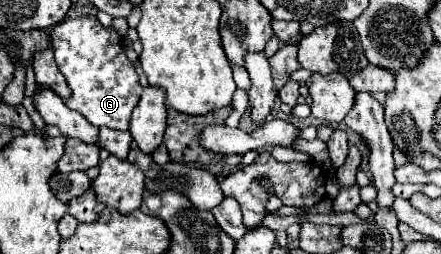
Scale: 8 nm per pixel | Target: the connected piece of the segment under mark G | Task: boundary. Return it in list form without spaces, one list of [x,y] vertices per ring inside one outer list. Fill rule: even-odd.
[[[82,17],[56,25],[50,33],[50,41],[60,73],[66,77],[72,91],[72,95],[64,99],[64,105],[78,111],[94,127],[128,131],[130,115],[140,101],[142,87],[134,65],[124,55],[120,35],[112,27],[100,25],[96,17]]]

